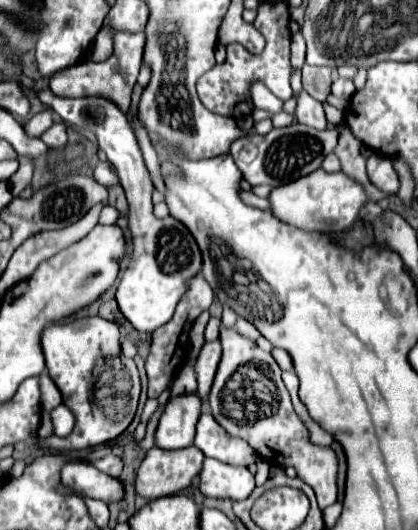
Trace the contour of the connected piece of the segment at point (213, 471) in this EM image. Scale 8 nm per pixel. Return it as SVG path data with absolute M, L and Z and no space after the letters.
M204 459L198 475L198 489L206 497L240 501L254 491L254 475L246 467L226 465L216 459Z

